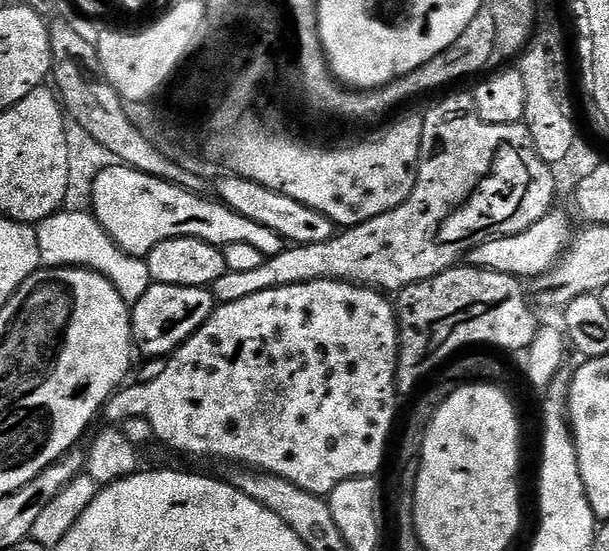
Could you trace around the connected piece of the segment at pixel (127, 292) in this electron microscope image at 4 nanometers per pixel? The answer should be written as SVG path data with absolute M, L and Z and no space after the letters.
M63 207L59 212L49 215L44 221L36 224L35 230L37 231L37 248L44 253L48 266L92 269L93 272L99 273L107 279L117 289L121 299L125 299L129 303L141 299L141 295L145 295L145 291L149 291L149 287L153 283L146 260L121 251L121 247L117 247L117 243L113 243L113 239L105 231L105 227L101 227L101 223L96 219L95 214L90 211L81 213L69 211Z

